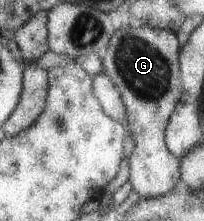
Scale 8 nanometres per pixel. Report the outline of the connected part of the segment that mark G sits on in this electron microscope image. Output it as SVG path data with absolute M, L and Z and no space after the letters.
M148 25L139 28L121 26L113 34L109 47L102 55L102 71L117 86L127 110L125 120L134 140L134 149L128 158L129 180L142 199L157 198L171 193L182 181L182 159L175 156L166 144L166 129L183 94L179 50L182 50L179 38L172 30L151 28Z

